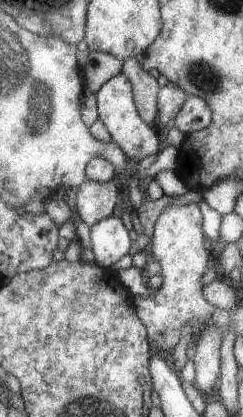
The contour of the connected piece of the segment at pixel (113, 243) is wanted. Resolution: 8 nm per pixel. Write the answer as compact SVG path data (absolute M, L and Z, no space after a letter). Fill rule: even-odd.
M119 210L110 218L103 218L90 227L90 240L95 263L103 267L119 262L131 248L130 226Z

